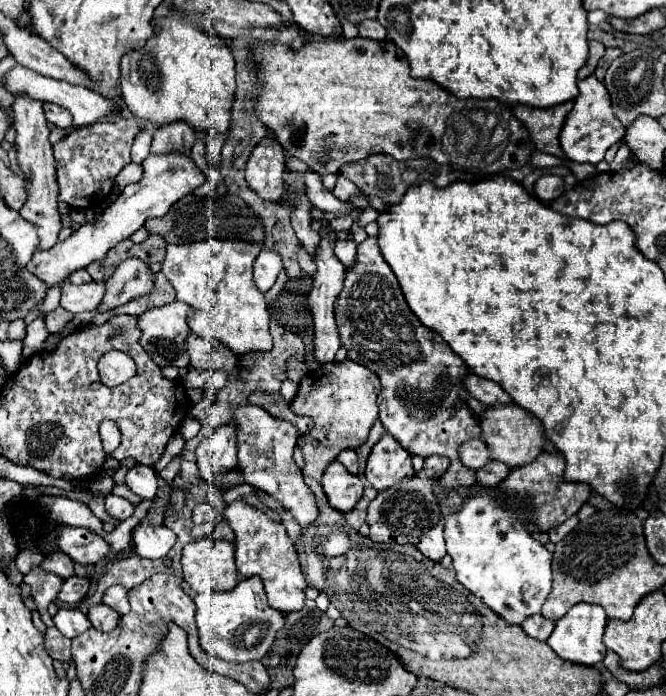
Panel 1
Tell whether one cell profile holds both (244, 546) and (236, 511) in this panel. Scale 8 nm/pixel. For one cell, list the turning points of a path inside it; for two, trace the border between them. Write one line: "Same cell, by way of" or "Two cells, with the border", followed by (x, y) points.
Same cell, by way of (243, 528)

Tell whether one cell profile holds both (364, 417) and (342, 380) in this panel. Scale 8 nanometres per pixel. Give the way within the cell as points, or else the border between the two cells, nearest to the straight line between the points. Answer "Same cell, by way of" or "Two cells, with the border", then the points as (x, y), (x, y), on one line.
Same cell, by way of (357, 399), (348, 391)

